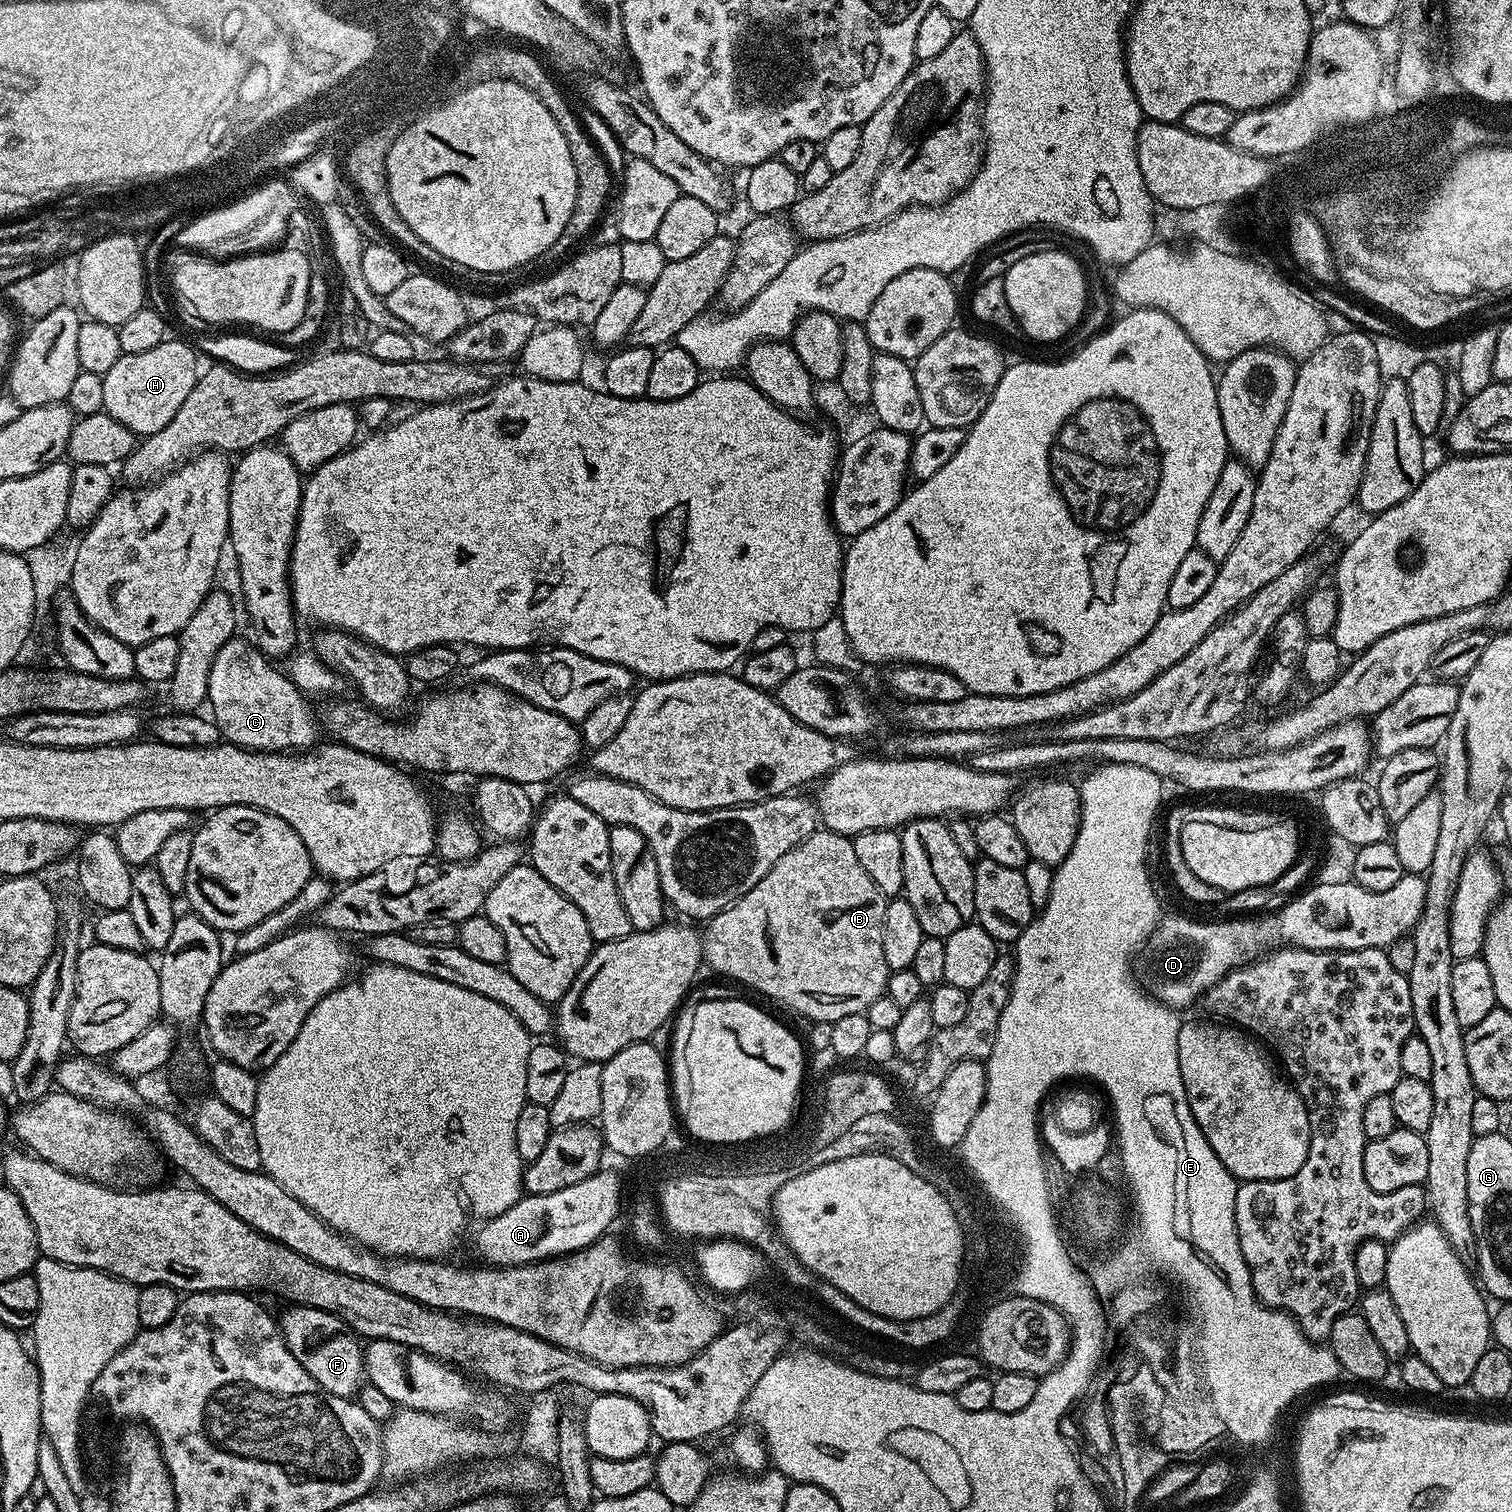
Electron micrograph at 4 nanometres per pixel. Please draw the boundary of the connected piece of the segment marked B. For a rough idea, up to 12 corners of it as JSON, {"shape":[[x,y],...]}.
{"shape":[[817,830],[703,925],[703,963],[804,1016],[888,991],[888,900]]}

